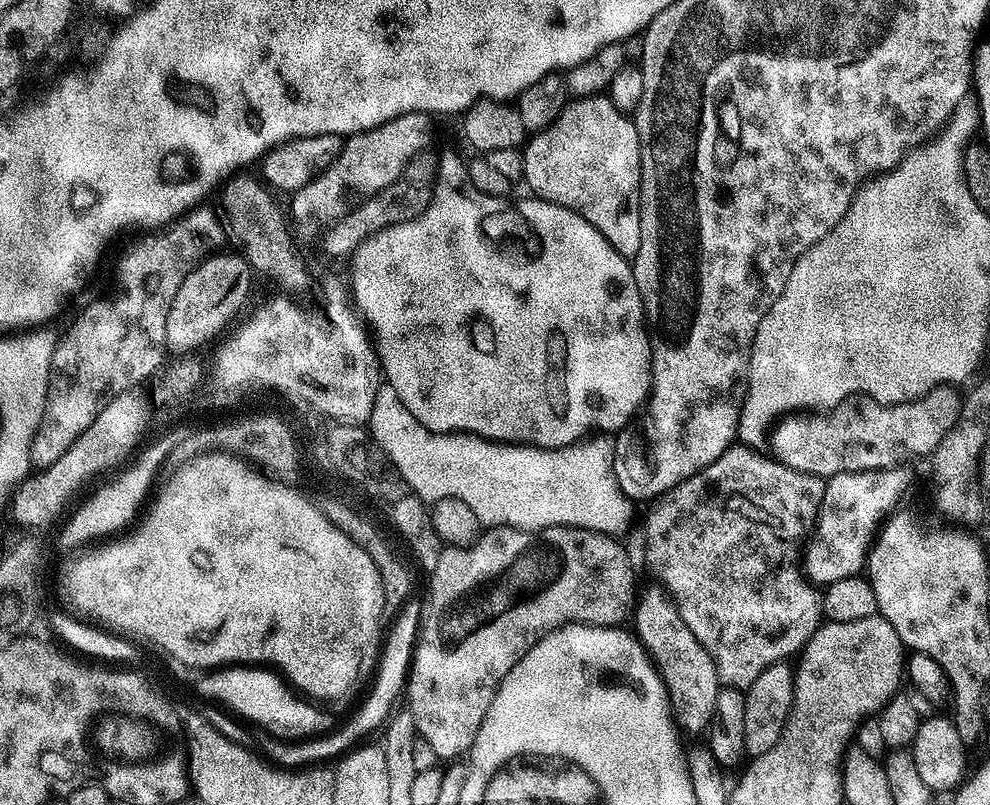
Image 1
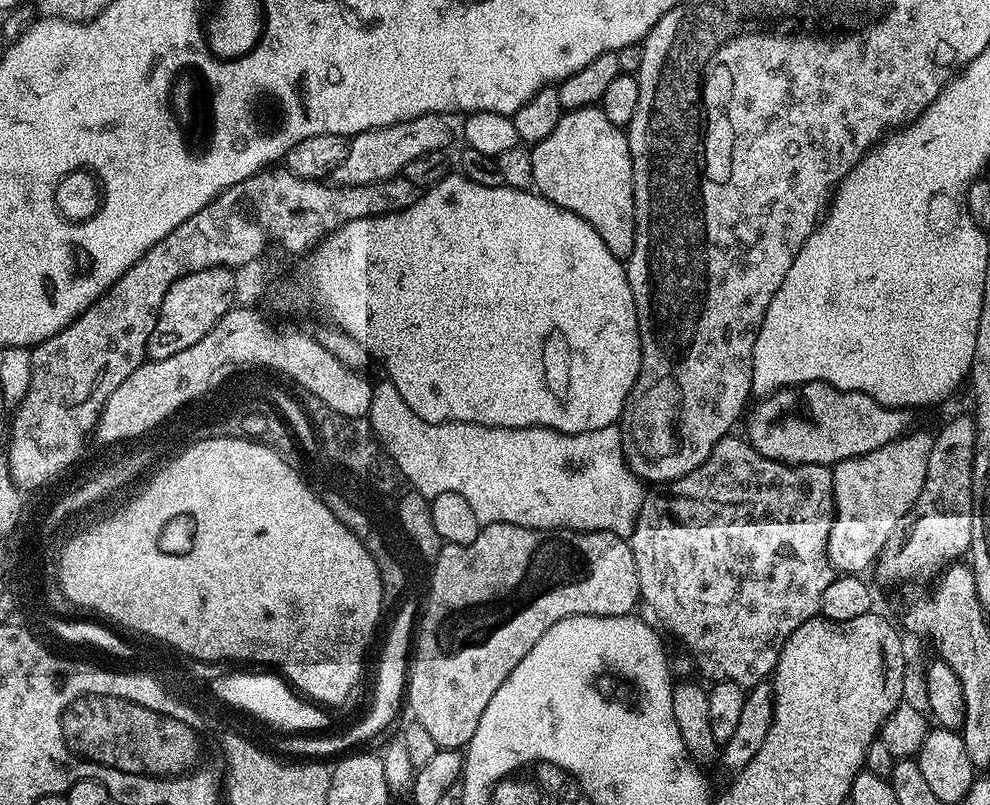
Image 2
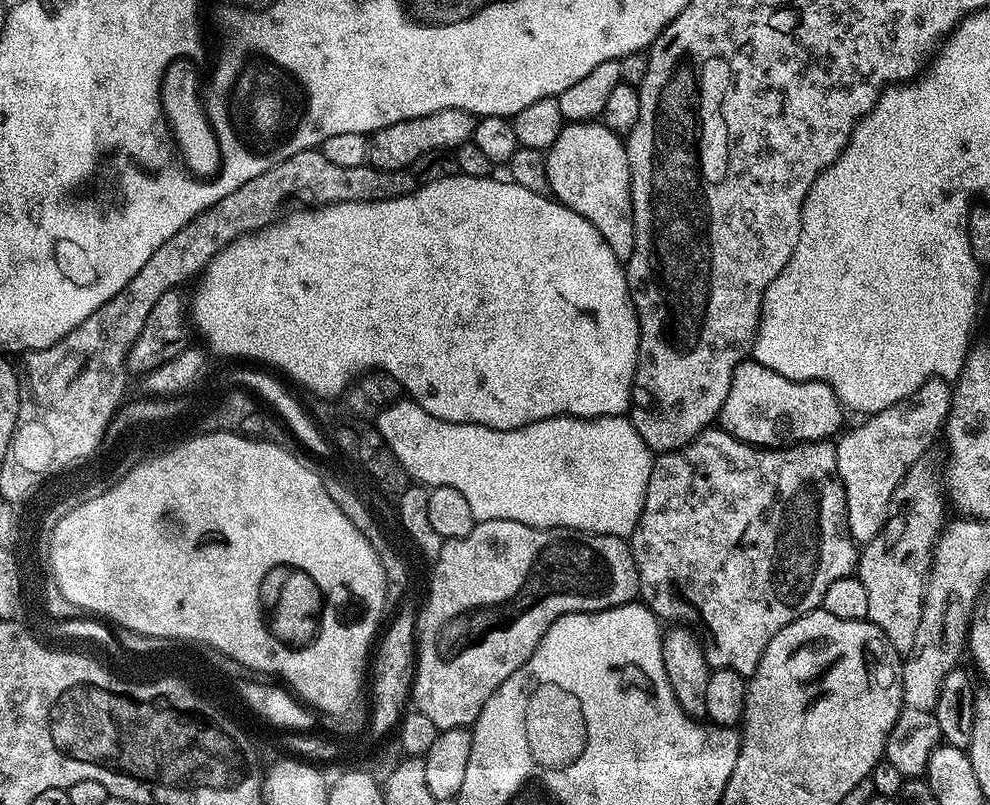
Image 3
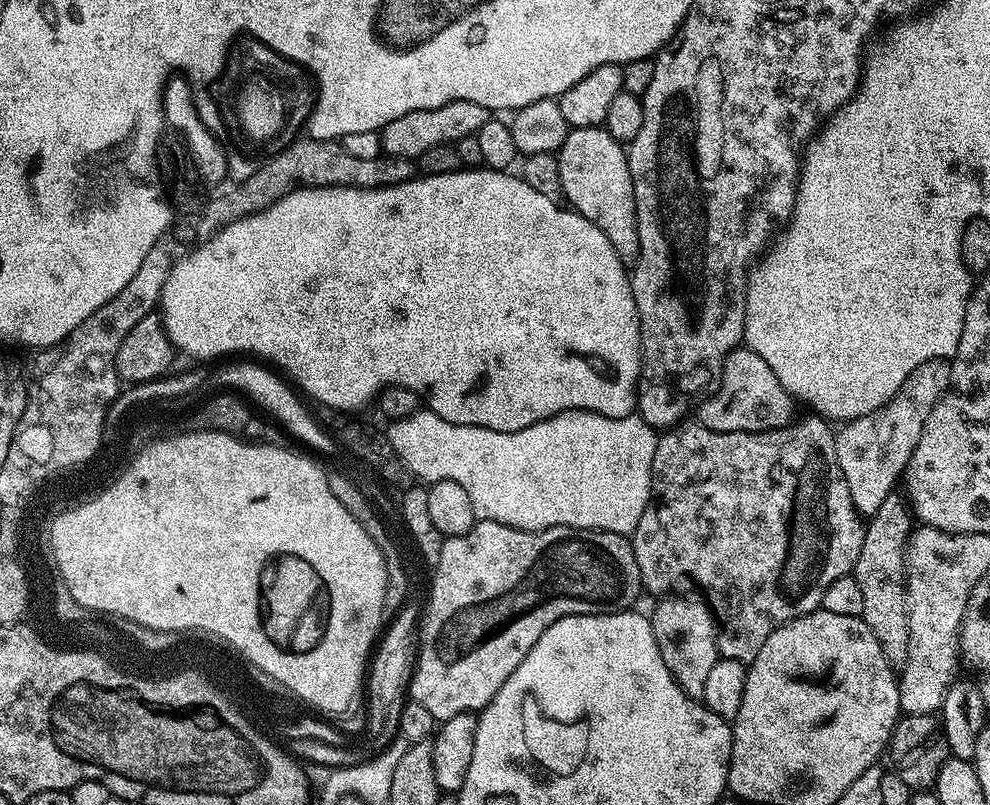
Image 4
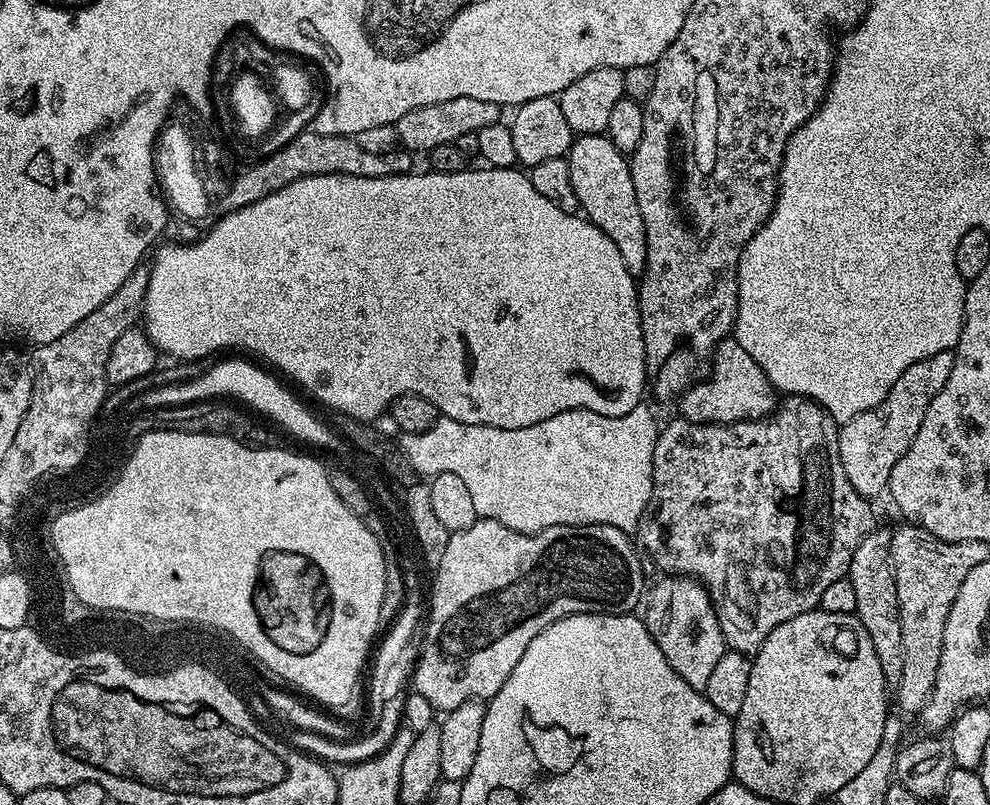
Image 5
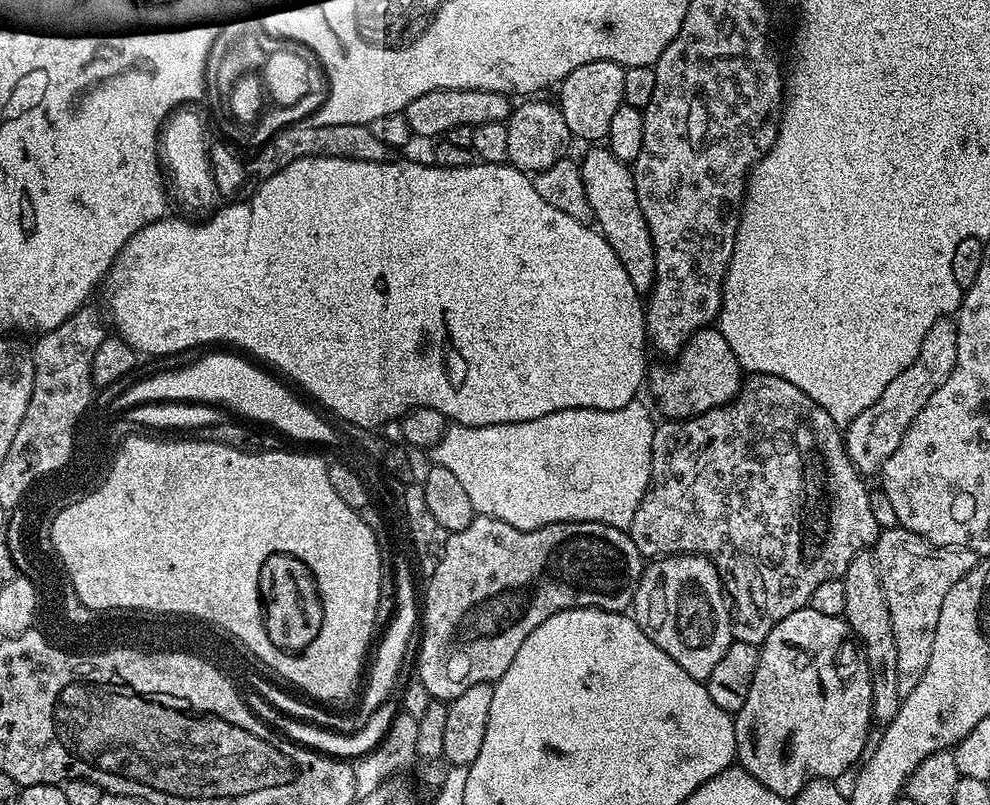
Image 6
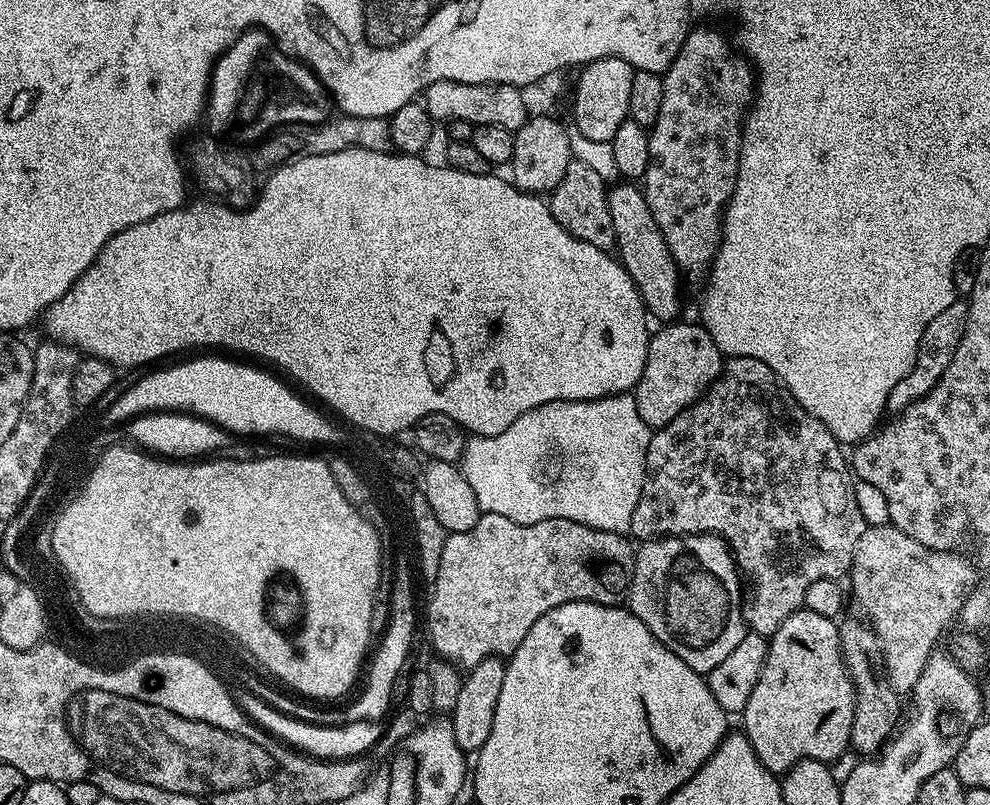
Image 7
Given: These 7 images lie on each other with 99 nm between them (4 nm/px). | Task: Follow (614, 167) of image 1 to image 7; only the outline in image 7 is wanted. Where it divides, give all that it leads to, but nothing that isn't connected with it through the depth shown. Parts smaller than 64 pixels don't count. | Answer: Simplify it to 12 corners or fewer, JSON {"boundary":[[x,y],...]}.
{"boundary":[[635,183],[609,187],[615,251],[649,317],[675,321],[682,273]]}

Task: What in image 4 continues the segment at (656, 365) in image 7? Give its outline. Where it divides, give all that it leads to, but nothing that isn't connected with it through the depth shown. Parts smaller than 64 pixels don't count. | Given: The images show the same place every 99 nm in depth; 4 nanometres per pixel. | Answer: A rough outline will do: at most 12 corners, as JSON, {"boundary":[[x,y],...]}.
{"boundary":[[751,348],[726,358],[699,405],[715,432],[773,432],[794,397]]}

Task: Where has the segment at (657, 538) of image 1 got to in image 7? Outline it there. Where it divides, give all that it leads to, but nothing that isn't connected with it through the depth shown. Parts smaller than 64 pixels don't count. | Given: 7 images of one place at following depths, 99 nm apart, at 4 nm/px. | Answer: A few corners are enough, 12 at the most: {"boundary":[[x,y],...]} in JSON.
{"boundary":[[758,358],[655,429],[637,541],[710,532],[773,632],[865,530],[845,449]]}

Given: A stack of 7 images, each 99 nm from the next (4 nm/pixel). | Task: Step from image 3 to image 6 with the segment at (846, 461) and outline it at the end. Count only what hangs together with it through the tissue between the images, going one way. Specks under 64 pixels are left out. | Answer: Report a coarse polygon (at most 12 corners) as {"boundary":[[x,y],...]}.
{"boundary":[[956,321],[934,322],[918,358],[846,425],[865,478],[958,362]]}

